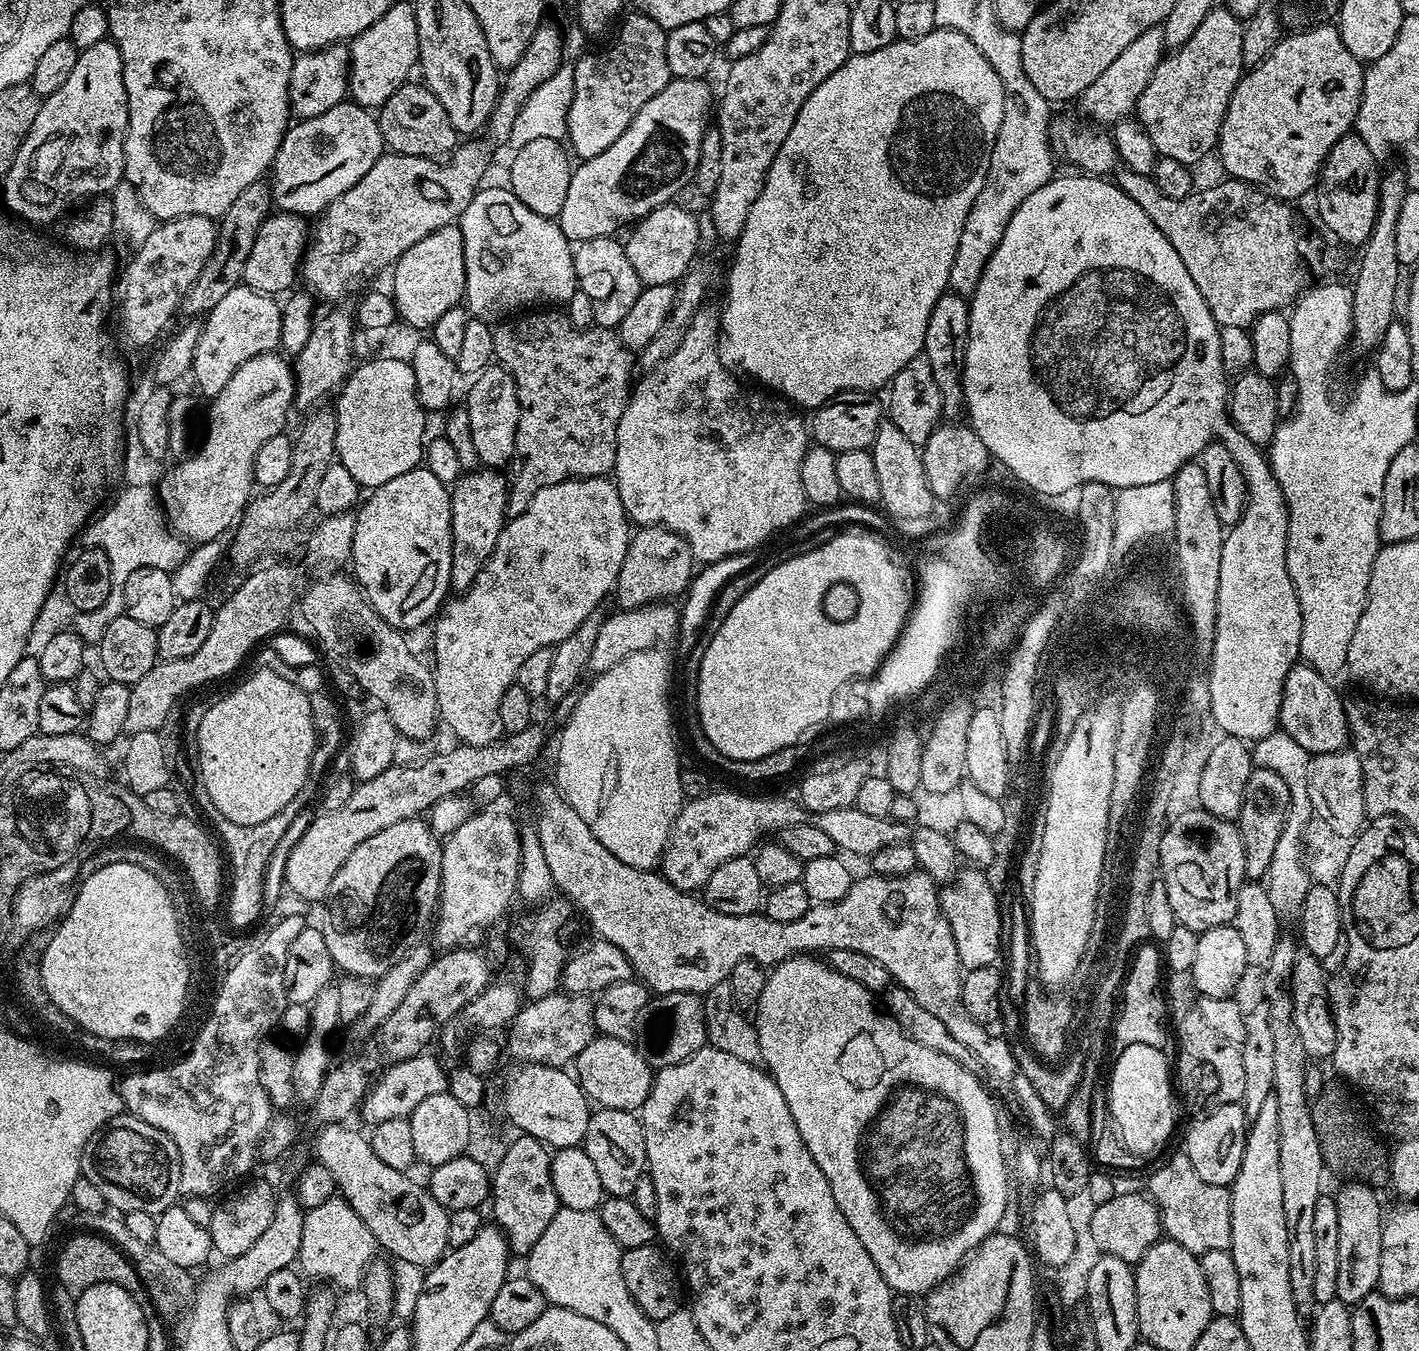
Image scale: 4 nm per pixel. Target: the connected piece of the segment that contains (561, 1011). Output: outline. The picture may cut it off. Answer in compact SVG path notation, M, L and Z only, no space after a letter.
M553 994L525 1003L510 1025L513 1054L524 1064L545 1064L551 1068L571 1065L598 1032L593 1023L594 1004L590 1001L571 994Z

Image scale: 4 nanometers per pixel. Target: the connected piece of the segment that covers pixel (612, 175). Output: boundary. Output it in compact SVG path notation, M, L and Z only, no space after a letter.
M672 79L661 92L650 98L650 102L646 102L646 106L642 106L642 110L638 110L638 114L634 114L634 122L630 122L630 126L626 126L622 135L606 146L602 154L579 161L573 167L570 190L566 190L566 202L562 202L558 217L562 234L568 241L579 242L619 233L623 224L631 225L658 206L673 203L679 197L676 195L695 181L702 138L710 124L708 111L714 108L714 92L712 96L706 85L704 80Z

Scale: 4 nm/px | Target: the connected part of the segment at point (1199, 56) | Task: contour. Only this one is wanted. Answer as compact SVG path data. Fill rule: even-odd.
M1226 6L1211 8L1198 30L1190 34L1190 42L1169 51L1158 70L1154 70L1154 78L1146 82L1135 115L1161 157L1196 166L1211 148L1213 151L1219 145L1228 103L1246 71L1242 58L1243 29L1241 17Z

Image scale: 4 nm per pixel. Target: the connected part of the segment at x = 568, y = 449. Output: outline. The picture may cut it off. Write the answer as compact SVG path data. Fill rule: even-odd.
M532 310L505 319L492 330L494 357L514 378L520 403L510 465L512 476L510 472L508 480L509 517L522 514L526 506L530 506L534 494L538 494L538 490L546 490L546 486L582 476L607 477L615 469L618 422L634 388L633 349L627 348L613 329L599 326L576 328L563 311L548 311L552 310Z

